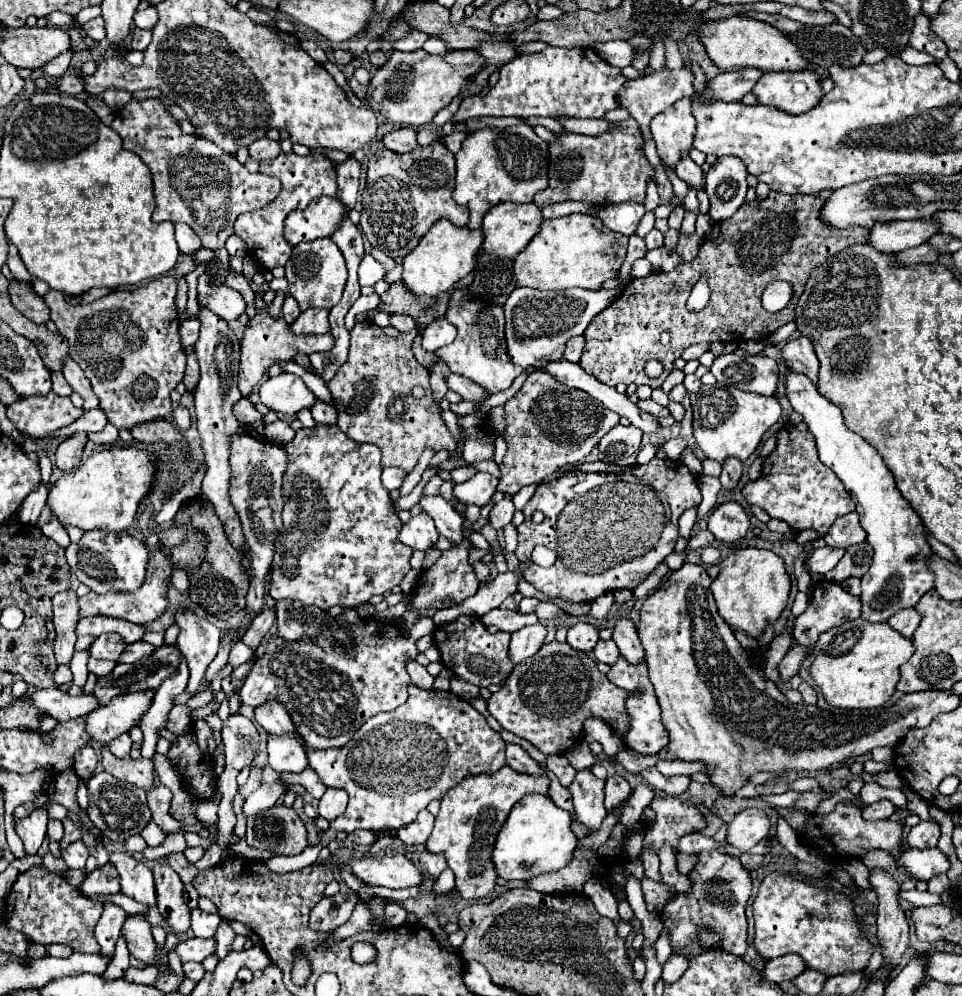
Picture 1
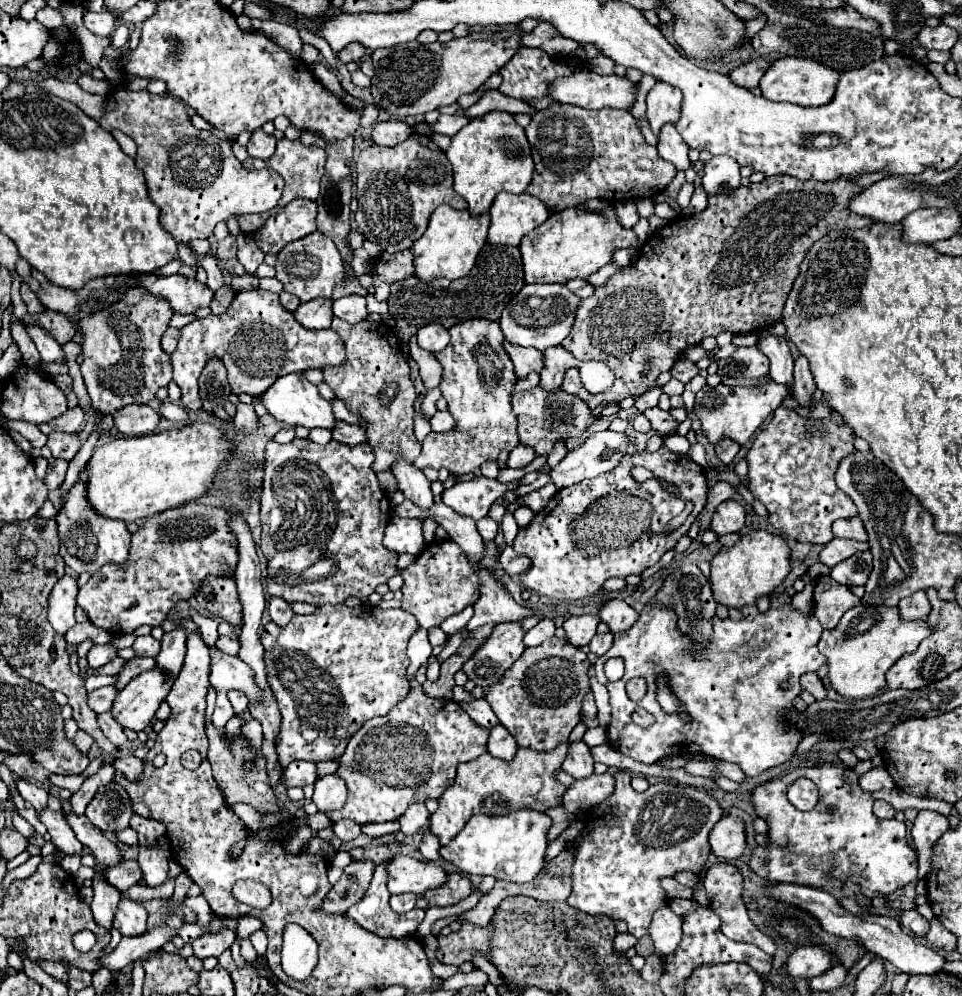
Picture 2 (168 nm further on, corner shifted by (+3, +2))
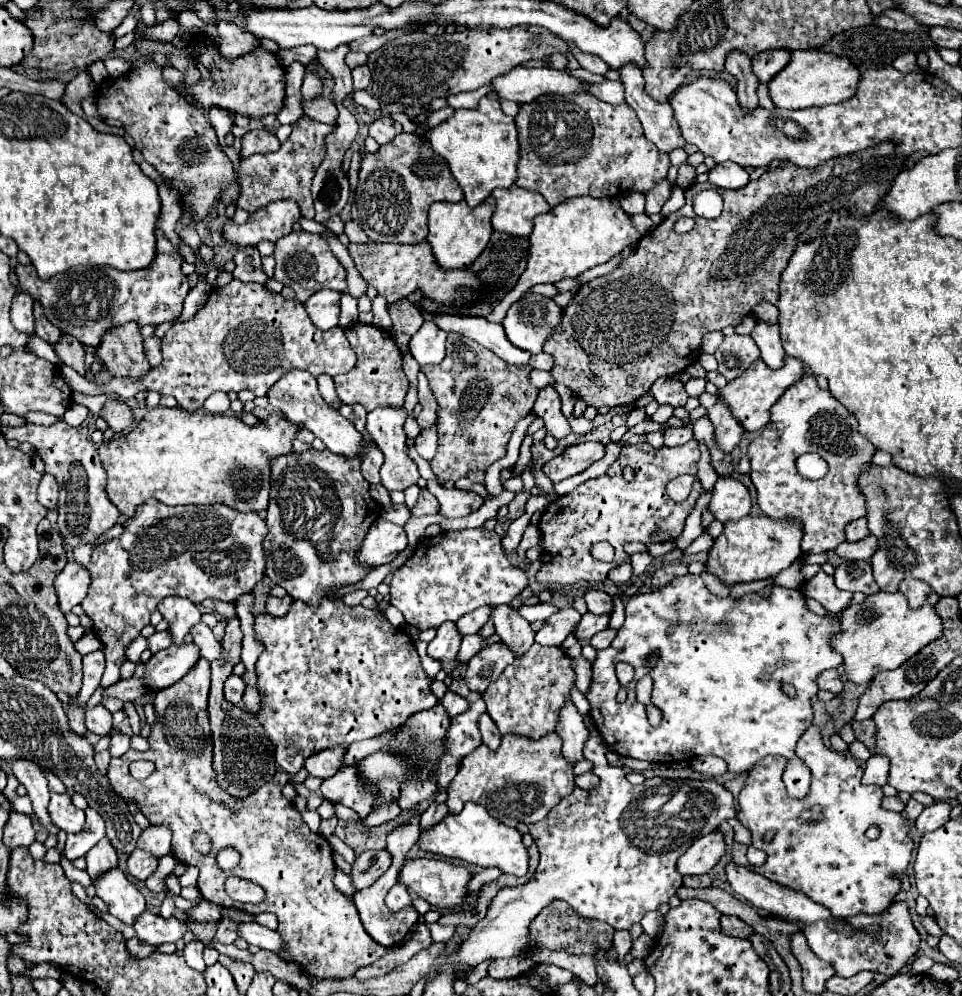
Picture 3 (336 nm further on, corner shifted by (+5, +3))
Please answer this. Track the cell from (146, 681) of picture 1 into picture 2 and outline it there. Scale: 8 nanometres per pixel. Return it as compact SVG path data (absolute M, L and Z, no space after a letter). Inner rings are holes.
M132 658L132 660L128 660L128 662L122 666L122 670L116 674L118 680L116 680L114 688L122 690L132 678L140 676L142 672L146 672L146 670L150 670L150 668L154 668L154 658Z

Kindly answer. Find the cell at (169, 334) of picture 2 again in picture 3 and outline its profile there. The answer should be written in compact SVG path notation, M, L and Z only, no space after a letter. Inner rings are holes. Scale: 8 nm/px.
M148 337L148 339L144 339L144 355L146 355L150 367L156 367L156 365L162 361L160 339L158 339L158 337Z

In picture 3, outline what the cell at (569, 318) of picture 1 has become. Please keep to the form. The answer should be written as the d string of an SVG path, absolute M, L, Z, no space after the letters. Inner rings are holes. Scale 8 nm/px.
M528 293L510 307L502 325L512 345L534 355L542 351L544 341L560 325L560 319L562 309L550 297Z

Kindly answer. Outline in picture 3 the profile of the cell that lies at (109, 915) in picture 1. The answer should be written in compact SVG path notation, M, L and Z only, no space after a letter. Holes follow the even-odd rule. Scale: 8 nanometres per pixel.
M104 837L100 843L96 843L96 845L86 853L86 863L88 863L88 869L86 869L86 871L88 871L88 875L90 875L92 879L118 865L116 849L112 847L112 843L110 843L108 837Z

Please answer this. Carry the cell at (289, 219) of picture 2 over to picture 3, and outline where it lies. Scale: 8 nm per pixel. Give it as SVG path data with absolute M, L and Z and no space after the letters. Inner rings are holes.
M292 199L272 201L262 211L250 213L244 225L236 225L232 219L222 227L222 237L236 245L258 245L264 239L276 243L280 237L288 235L300 217L300 207Z

